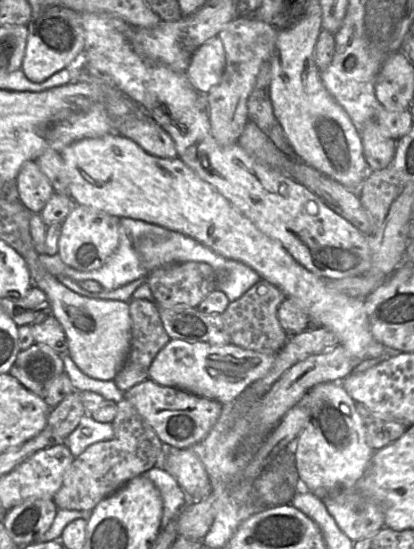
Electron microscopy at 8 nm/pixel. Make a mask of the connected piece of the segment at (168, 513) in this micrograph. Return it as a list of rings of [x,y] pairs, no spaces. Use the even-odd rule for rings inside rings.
[[[155,466],[143,475],[149,478],[160,491],[163,500],[163,516],[160,523],[160,531],[162,531],[191,501],[175,478],[163,468]]]

